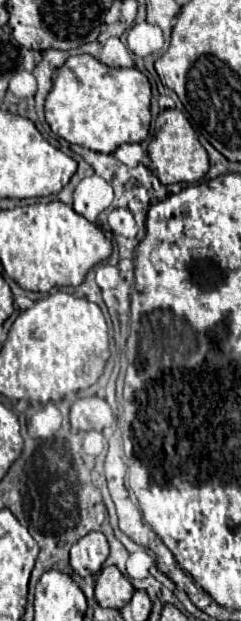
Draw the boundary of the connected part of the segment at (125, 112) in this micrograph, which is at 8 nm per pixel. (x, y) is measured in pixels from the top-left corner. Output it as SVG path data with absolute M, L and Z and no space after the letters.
M74 55L58 69L52 91L46 97L46 123L68 143L82 145L98 153L114 153L122 143L142 143L150 131L150 83L136 67L112 69L92 55Z

